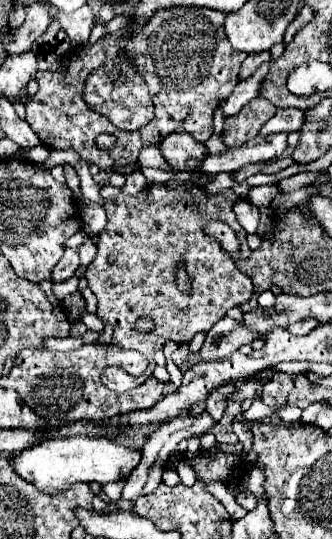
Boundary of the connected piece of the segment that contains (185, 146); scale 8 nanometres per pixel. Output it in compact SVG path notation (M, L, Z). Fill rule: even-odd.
M184 131L175 132L165 137L159 143L159 151L161 151L163 159L173 169L179 169L179 171L183 169L183 171L189 171L189 173L207 155L207 149L205 149L203 143L195 141L190 134ZM181 159L185 163L183 167L181 167Z

